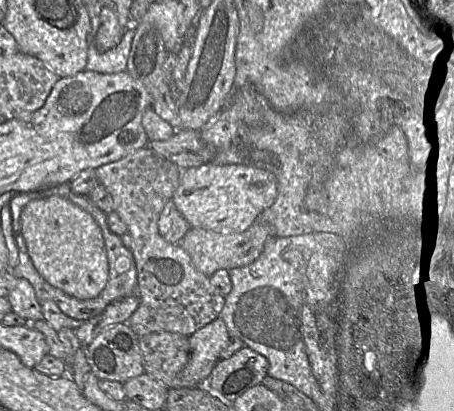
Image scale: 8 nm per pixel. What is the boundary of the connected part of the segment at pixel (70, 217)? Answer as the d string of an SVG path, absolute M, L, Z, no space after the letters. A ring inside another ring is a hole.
M51 196L30 201L20 219L27 253L50 285L83 300L103 291L109 278L108 258L102 231L89 213L68 199Z

